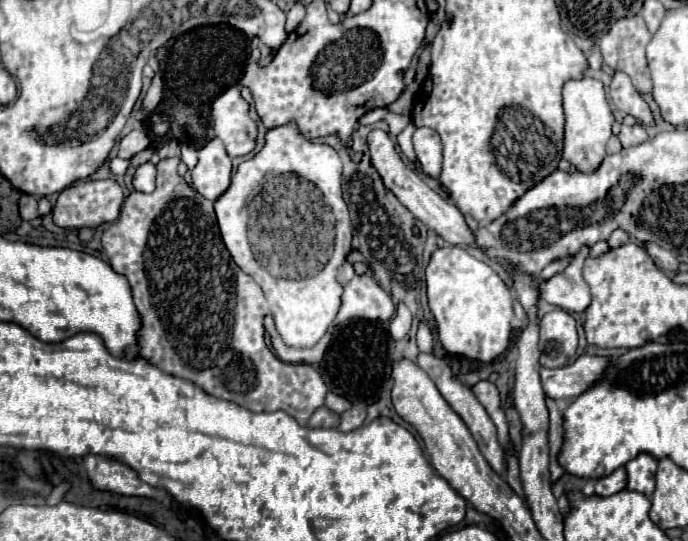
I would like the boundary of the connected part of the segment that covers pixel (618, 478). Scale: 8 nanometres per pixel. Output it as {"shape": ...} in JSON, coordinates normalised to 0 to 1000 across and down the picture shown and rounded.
{"shape":[[[900,865],[900,869],[894,869],[891,876],[868,887],[868,895],[865,895],[865,913],[868,913],[868,917],[888,917],[888,913],[897,913],[897,909],[908,906],[908,895],[911,895],[908,865]]]}

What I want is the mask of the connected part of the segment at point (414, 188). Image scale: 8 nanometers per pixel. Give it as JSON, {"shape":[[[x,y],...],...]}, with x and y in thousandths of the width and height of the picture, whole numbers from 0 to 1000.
{"shape":[[[542,240],[536,248],[536,277],[539,277],[539,299],[542,307],[551,314],[551,322],[557,325],[557,336],[560,344],[580,366],[580,373],[586,381],[592,381],[600,399],[606,407],[612,407],[621,421],[626,421],[629,429],[635,429],[635,436],[641,436],[647,447],[658,451],[658,455],[688,455],[693,458],[693,447],[690,447],[690,429],[679,418],[676,410],[676,399],[670,396],[670,388],[650,373],[647,366],[641,366],[632,351],[626,351],[597,311],[592,311],[586,303],[586,296],[580,292],[580,285],[574,281],[574,270],[568,262],[568,255],[563,251],[563,244],[557,240]]]}

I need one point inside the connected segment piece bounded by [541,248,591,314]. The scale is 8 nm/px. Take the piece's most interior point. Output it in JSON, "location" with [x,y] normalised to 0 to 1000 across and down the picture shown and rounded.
{"location":[827,538]}

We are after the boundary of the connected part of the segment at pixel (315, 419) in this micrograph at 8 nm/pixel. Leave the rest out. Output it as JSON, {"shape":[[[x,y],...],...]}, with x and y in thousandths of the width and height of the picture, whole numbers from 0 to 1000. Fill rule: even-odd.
{"shape":[[[472,750],[464,754],[449,776],[449,791],[490,791],[490,784],[493,784],[493,769]]]}

